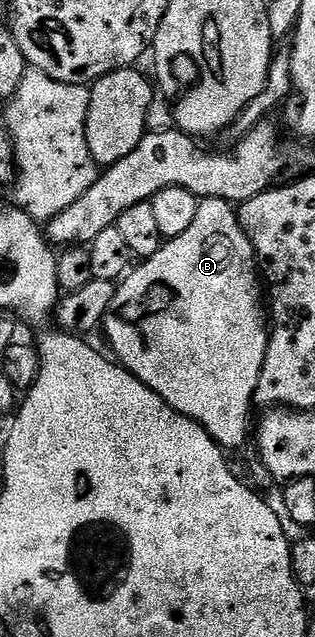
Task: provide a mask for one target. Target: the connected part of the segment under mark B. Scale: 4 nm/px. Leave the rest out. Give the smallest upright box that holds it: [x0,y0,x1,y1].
[104,200,270,451]

